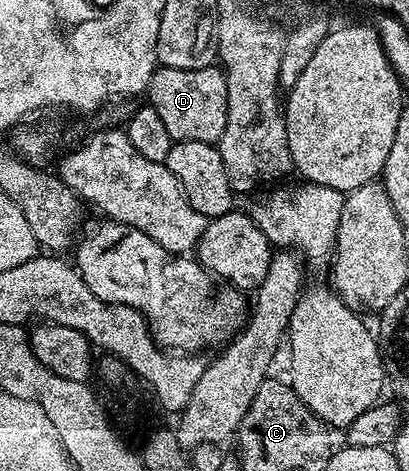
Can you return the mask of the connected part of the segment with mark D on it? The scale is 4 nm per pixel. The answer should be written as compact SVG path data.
M208 65L195 70L160 66L151 74L145 92L149 105L157 109L157 117L173 141L205 141L218 144L227 124L227 77L218 66Z

